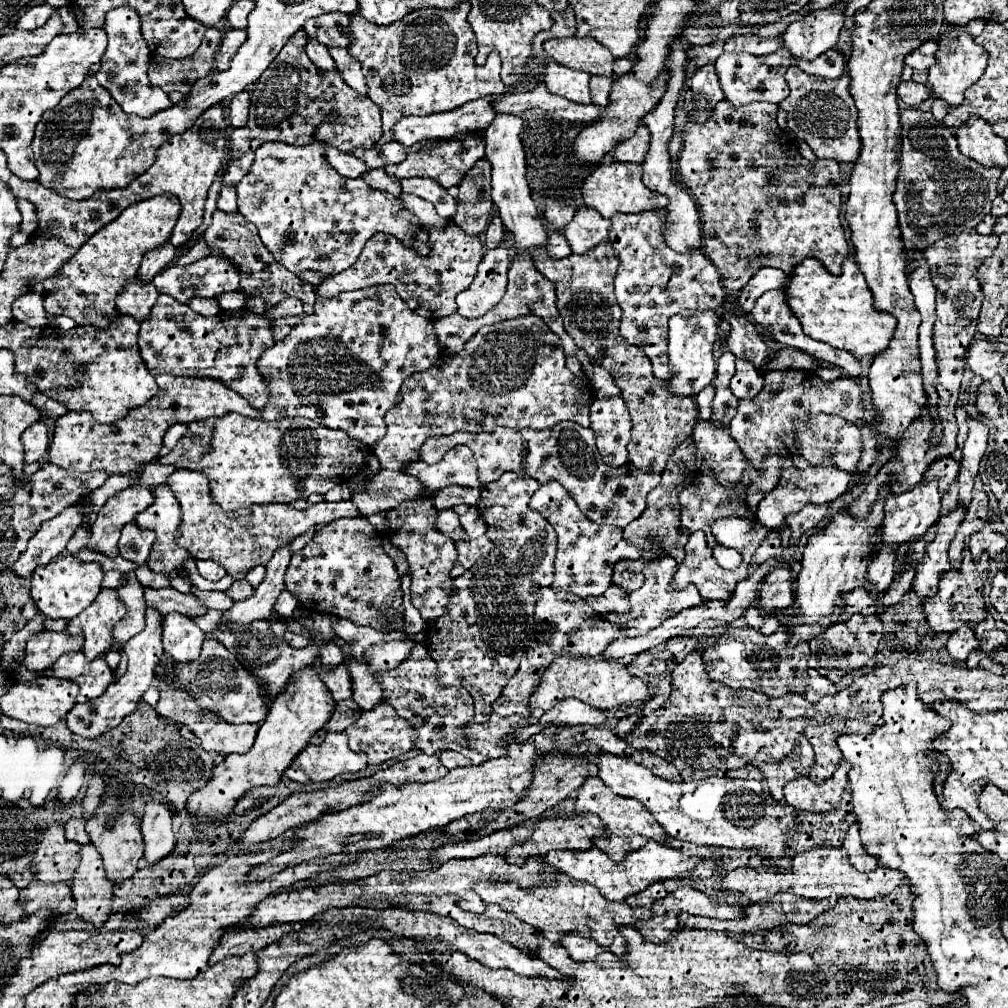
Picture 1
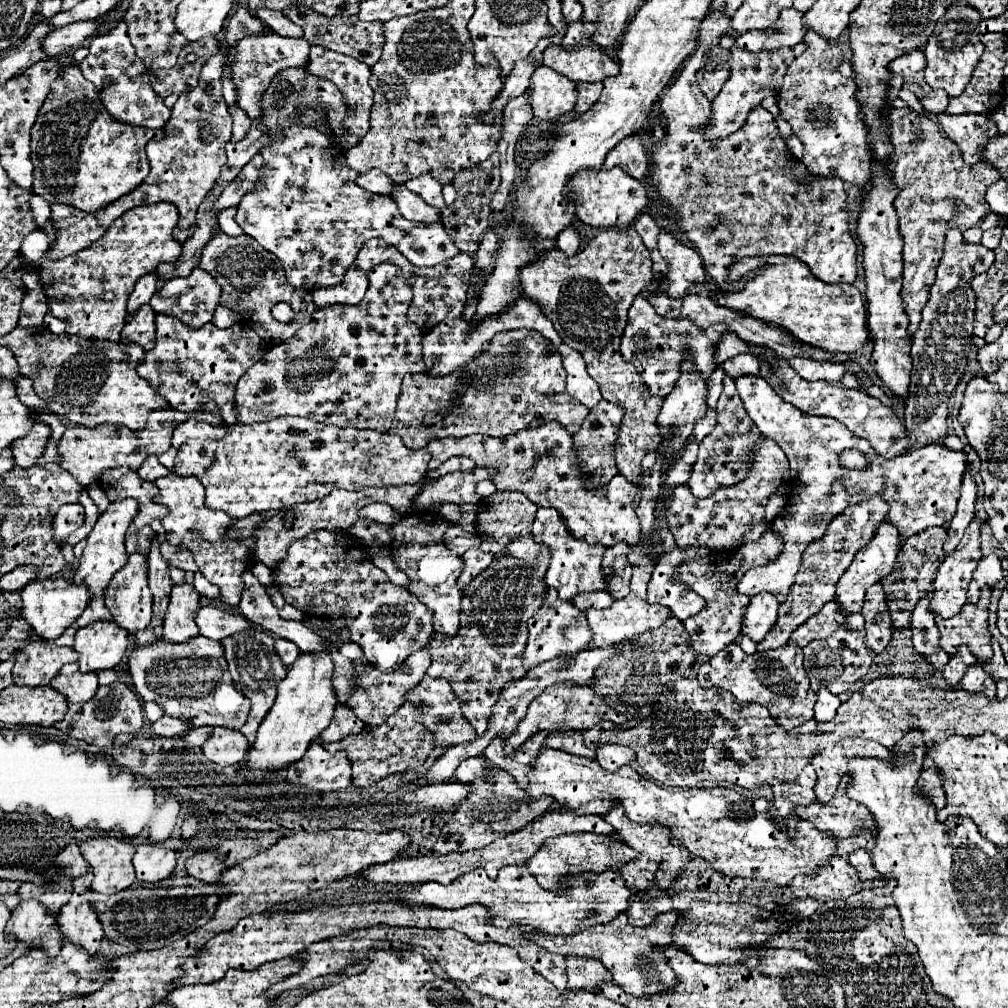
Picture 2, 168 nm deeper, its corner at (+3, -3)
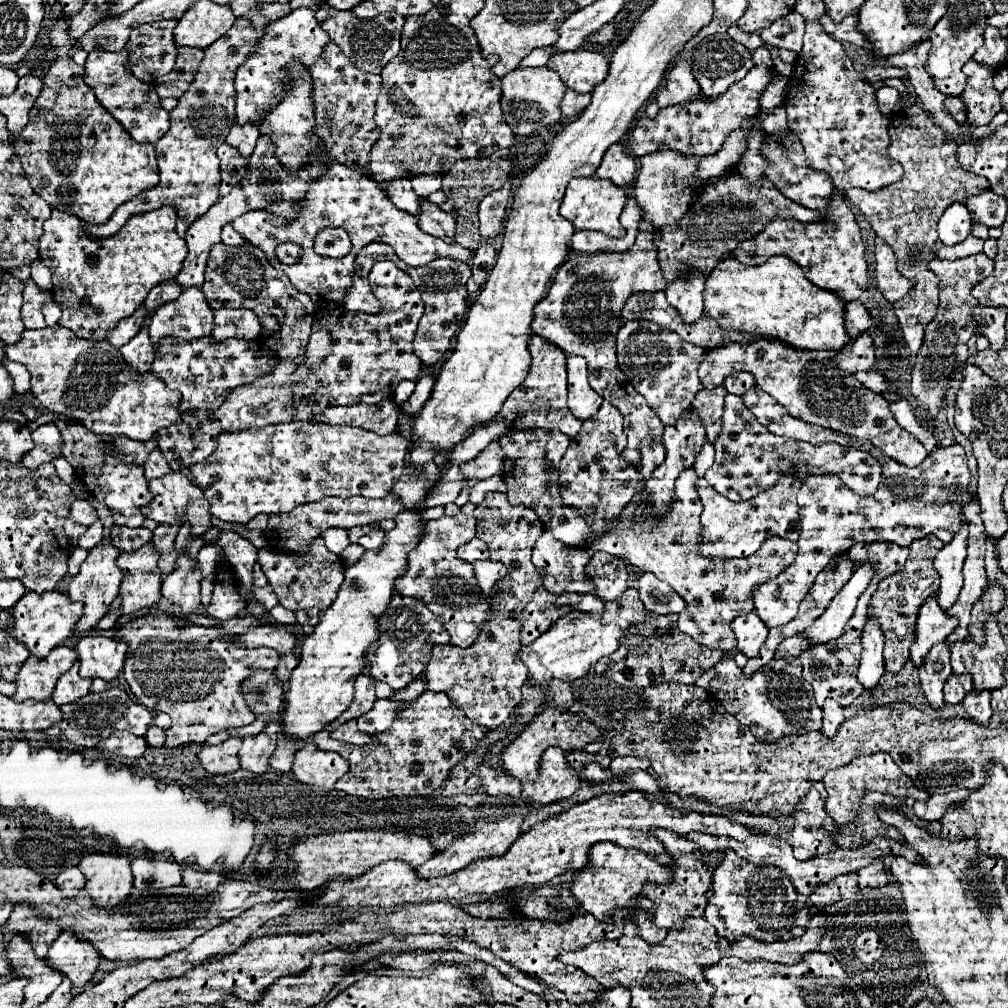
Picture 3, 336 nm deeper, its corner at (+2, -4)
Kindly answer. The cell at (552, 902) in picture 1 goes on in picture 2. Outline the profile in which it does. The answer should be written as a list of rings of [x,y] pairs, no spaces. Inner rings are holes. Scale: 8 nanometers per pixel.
[[[666,912],[666,914],[658,914],[654,918],[654,922],[646,928],[634,928],[628,924],[626,914],[618,914],[612,922],[604,924],[602,930],[582,930],[578,934],[572,936],[560,936],[560,934],[546,934],[542,932],[528,932],[524,936],[528,936],[530,940],[538,942],[542,948],[554,952],[554,954],[562,954],[562,956],[592,956],[598,958],[612,974],[614,982],[618,986],[622,986],[624,992],[628,994],[656,994],[662,992],[668,986],[662,986],[662,978],[648,978],[648,970],[652,968],[650,964],[662,964],[662,956],[656,952],[656,946],[670,946],[672,938],[670,932],[674,928],[678,920],[676,912]]]

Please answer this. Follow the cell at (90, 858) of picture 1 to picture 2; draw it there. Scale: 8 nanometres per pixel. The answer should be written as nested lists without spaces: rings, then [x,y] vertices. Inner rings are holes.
[[[70,900],[66,906],[62,906],[62,918],[58,914],[56,922],[66,940],[80,944],[90,954],[98,952],[100,942],[104,938],[104,930],[98,922],[98,914],[94,914],[94,906],[90,906],[88,900]]]

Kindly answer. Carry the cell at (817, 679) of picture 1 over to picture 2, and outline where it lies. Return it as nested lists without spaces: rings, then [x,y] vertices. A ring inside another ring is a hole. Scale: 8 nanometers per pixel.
[[[822,686],[818,690],[818,700],[816,700],[816,706],[814,706],[814,718],[816,720],[832,720],[838,706],[840,706],[838,696],[834,696],[826,686]]]

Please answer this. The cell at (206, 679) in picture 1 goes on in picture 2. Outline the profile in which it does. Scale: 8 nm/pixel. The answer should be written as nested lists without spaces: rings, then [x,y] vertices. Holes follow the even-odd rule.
[[[196,636],[182,644],[158,640],[134,650],[128,664],[136,694],[144,702],[158,702],[158,706],[174,718],[190,720],[194,728],[224,726],[240,730],[246,724],[250,700],[232,684],[228,664],[224,658],[220,658],[220,648],[220,642],[206,636]]]

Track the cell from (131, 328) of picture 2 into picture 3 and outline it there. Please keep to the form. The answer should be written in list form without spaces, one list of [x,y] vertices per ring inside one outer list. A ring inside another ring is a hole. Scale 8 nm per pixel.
[[[143,327],[129,343],[125,343],[121,349],[123,359],[137,371],[137,373],[149,373],[151,371],[151,363],[155,359],[155,351],[153,351],[153,343],[149,337],[147,327]]]

